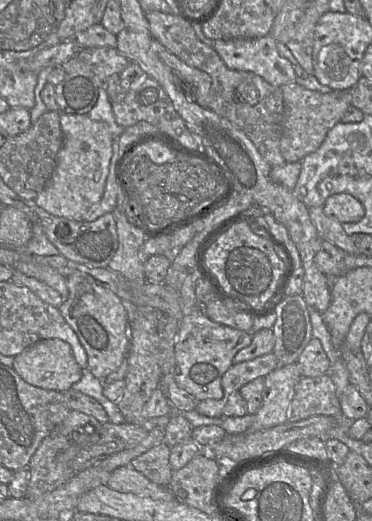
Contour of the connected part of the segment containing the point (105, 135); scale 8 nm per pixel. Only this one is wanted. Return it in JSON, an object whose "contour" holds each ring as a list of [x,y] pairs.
{"contour":[[[60,113],[60,126],[63,143],[56,157],[54,171],[34,201],[52,215],[84,221],[84,217],[103,196],[113,137],[106,123],[92,120],[87,114]]]}

